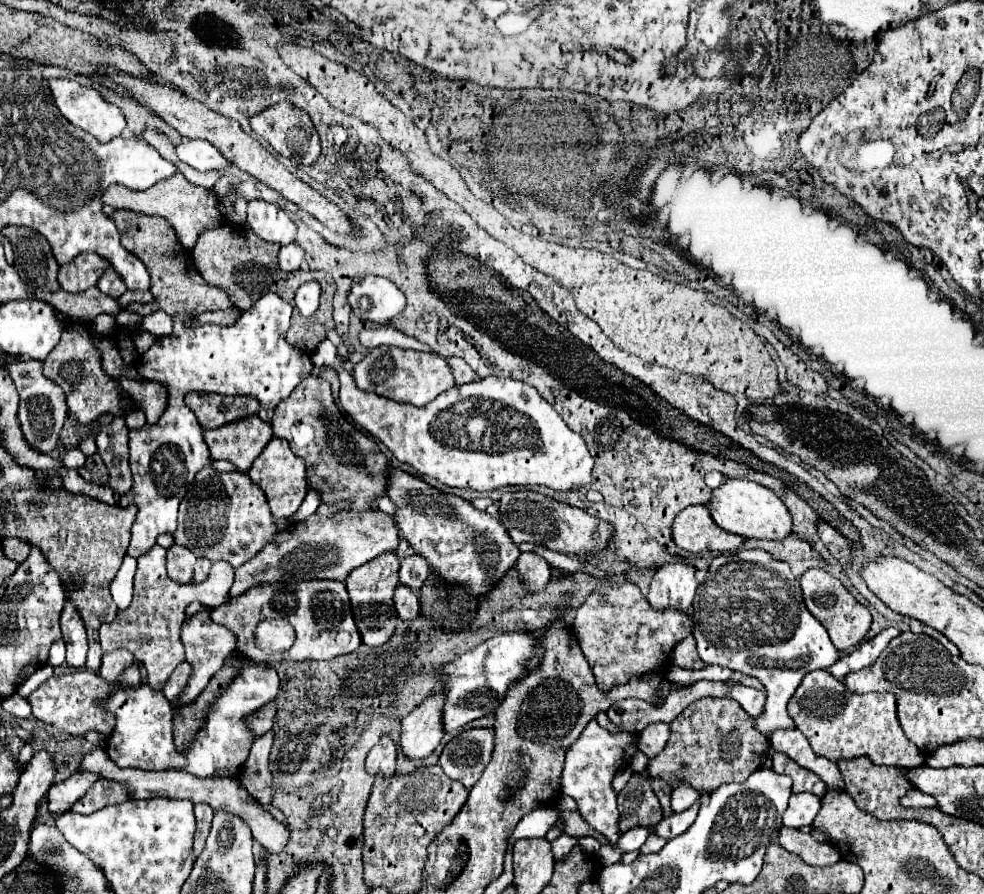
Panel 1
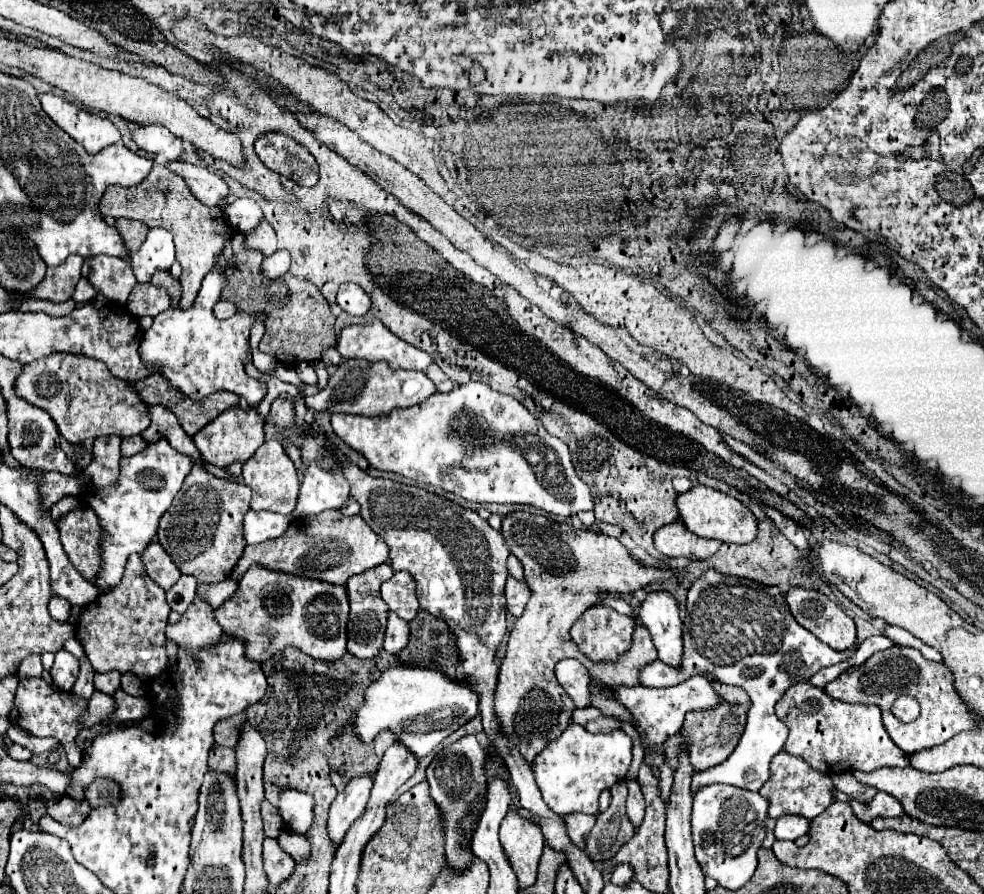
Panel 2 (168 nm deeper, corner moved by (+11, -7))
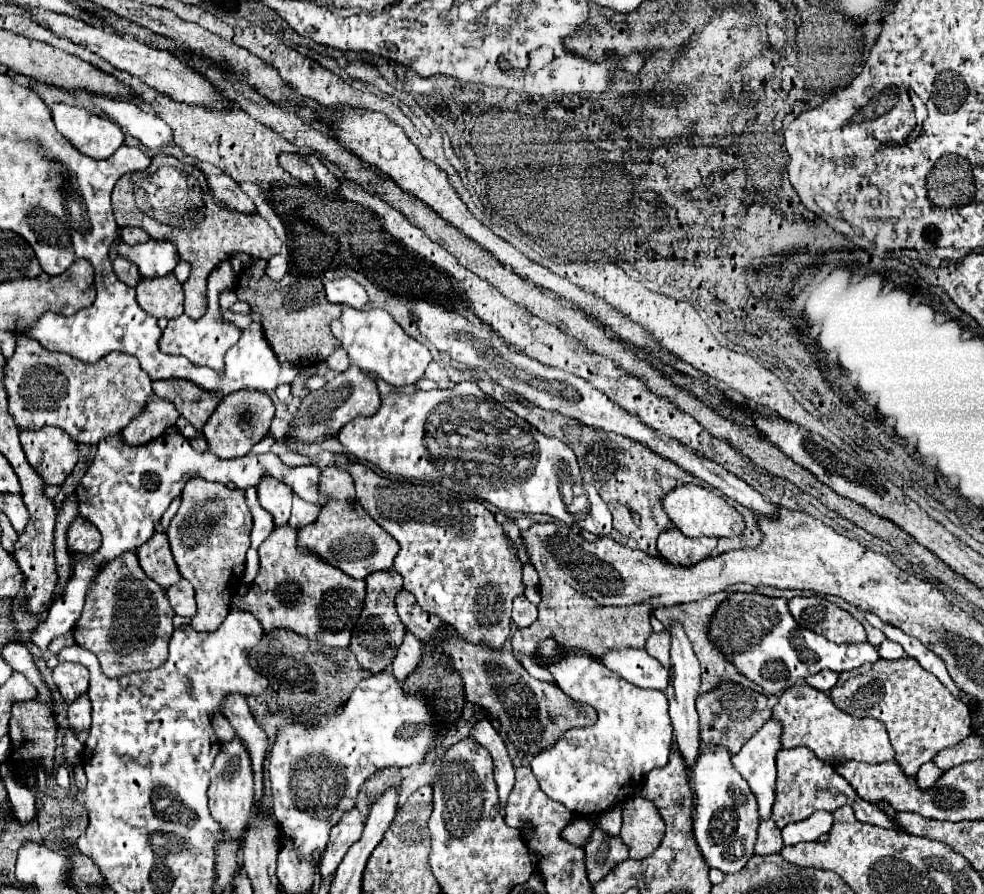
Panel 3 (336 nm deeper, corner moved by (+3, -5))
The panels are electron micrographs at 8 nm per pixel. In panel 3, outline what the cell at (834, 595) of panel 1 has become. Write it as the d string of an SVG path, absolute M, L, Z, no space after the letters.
M797 596L789 600L789 610L799 626L809 628L835 644L865 642L865 628L847 610L821 596Z

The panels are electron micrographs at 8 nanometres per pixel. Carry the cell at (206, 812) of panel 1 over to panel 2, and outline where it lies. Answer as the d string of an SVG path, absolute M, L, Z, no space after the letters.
M213 746L209 752L209 770L215 772L235 772L235 750L225 746Z

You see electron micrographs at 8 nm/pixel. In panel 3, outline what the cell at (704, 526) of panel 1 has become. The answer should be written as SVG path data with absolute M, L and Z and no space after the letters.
M669 528L657 538L657 548L667 562L691 566L713 554L717 538L687 538L679 528Z

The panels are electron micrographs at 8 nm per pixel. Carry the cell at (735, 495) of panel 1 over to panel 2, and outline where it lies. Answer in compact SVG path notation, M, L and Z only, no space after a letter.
M693 486L691 490L679 494L675 504L677 504L677 510L679 510L679 520L695 536L715 538L719 542L735 542L735 544L749 544L757 538L755 516L739 500L735 500L735 498L715 490L715 488Z

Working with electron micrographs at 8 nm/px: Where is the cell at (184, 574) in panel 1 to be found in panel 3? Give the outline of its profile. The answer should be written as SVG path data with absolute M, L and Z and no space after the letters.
M157 532L149 542L145 542L141 548L135 550L139 556L143 572L153 578L161 588L169 588L181 580L181 574L177 572L177 564L173 560L167 534Z

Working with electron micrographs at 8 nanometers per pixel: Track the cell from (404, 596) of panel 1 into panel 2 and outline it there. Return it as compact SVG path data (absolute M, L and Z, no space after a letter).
M389 612L389 622L387 622L387 632L385 632L385 650L389 654L399 654L409 640L409 626L405 620L401 620L397 614Z

